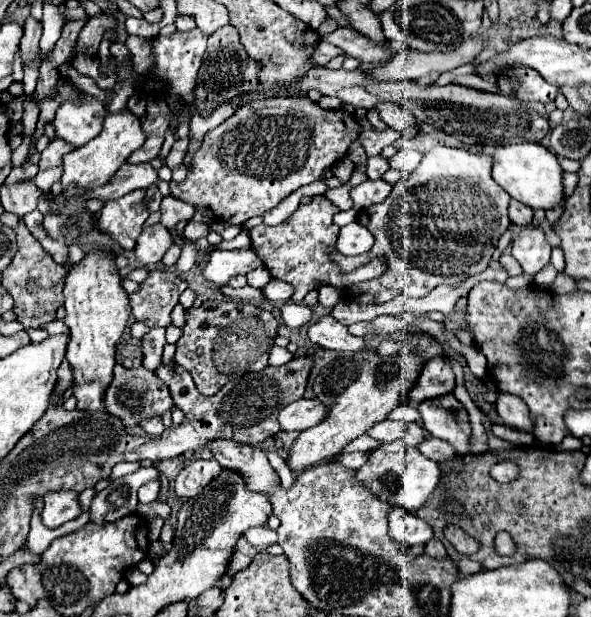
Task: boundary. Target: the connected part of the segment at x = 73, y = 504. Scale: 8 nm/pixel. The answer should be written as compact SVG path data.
M60 490L60 492L50 492L44 496L44 512L42 512L42 522L48 528L58 528L60 524L78 518L84 510L78 500L78 492L74 490Z

